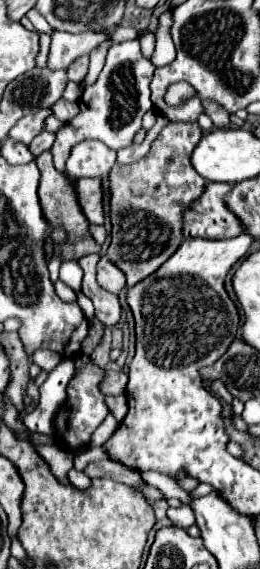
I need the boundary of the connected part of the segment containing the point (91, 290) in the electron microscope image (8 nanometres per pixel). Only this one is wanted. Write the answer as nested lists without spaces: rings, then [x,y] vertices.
[[[88,254],[78,260],[80,268],[84,270],[84,282],[82,282],[82,292],[94,302],[96,308],[96,318],[104,326],[116,326],[120,320],[120,302],[116,294],[106,292],[100,288],[96,282],[96,264],[100,260],[100,254]]]

